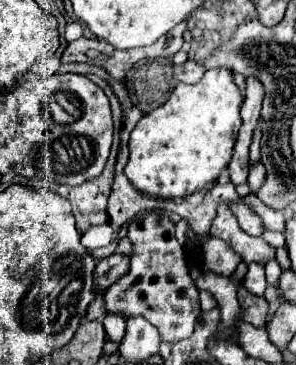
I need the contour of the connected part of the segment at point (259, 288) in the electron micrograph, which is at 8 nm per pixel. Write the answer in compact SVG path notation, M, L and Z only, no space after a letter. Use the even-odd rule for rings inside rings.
M252 262L248 264L248 271L241 284L256 296L263 296L265 292L265 268Z

